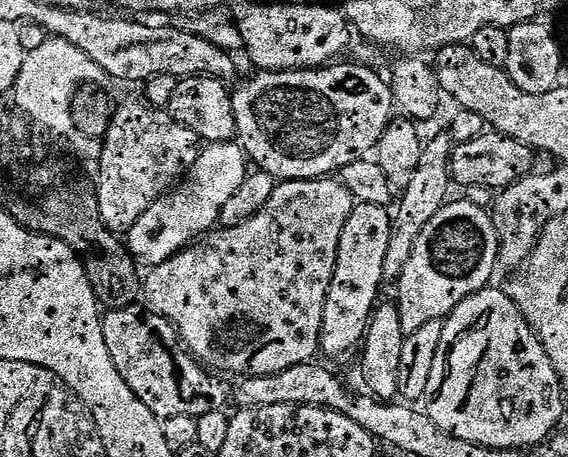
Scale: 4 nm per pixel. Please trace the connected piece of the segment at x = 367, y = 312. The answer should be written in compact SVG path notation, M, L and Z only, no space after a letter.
M368 202L356 205L354 212L345 224L345 232L341 232L341 244L338 248L338 260L335 265L334 278L330 292L327 294L326 308L323 313L323 334L320 338L322 357L347 358L362 345L370 326L371 315L380 297L380 286L383 283L385 258L390 250L393 218L388 207L374 206Z

